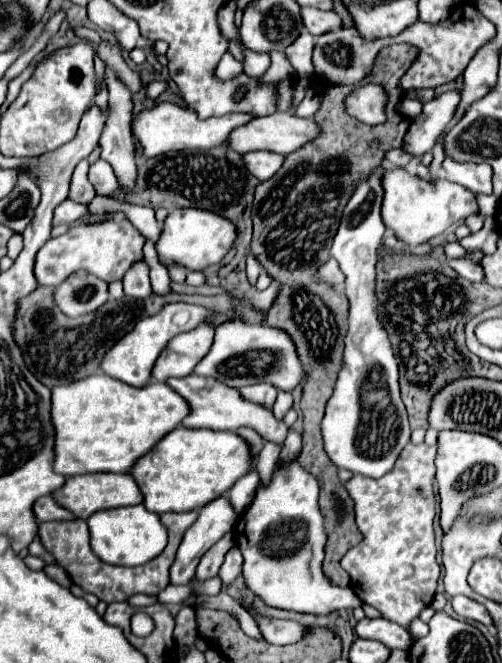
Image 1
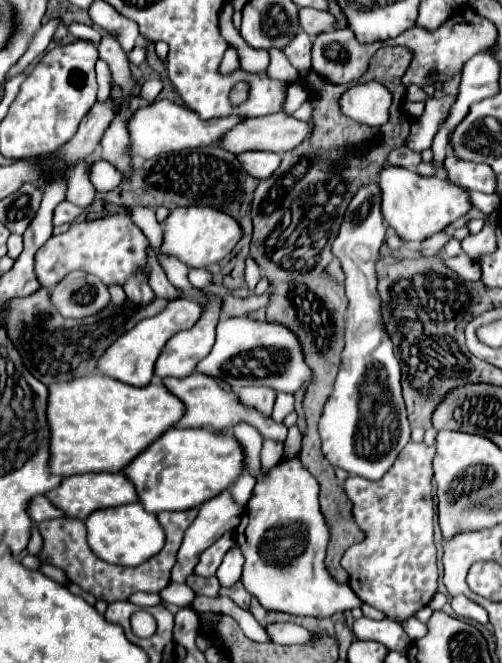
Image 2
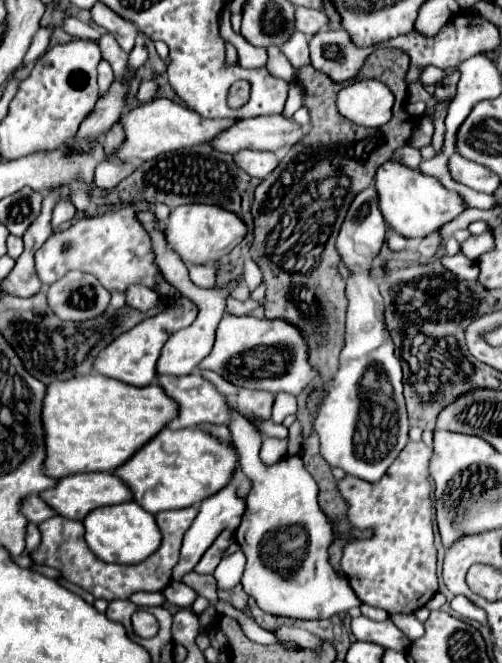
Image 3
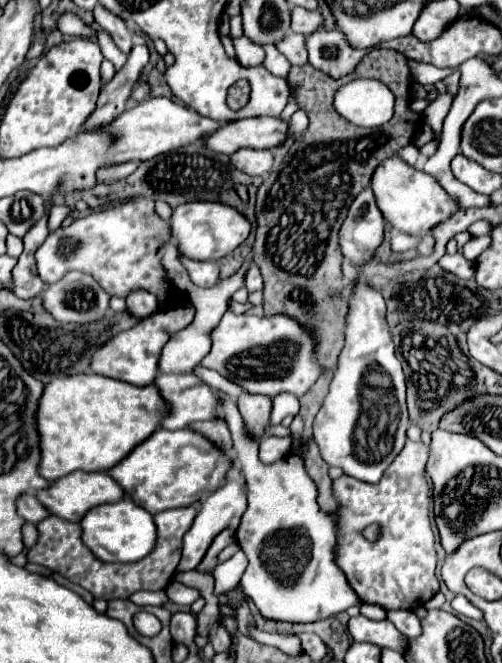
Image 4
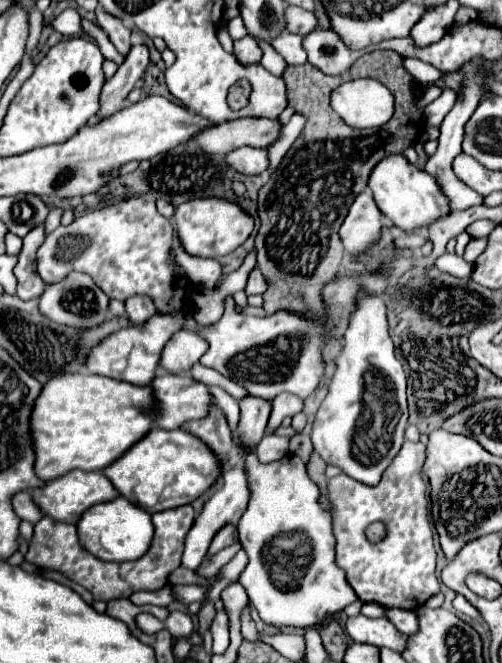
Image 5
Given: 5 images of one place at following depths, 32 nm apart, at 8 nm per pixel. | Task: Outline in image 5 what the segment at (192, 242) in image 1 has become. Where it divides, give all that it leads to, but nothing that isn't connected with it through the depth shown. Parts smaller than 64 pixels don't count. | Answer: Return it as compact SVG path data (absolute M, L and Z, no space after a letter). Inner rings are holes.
M196 198L176 208L176 230L186 252L202 258L222 258L234 252L252 232L254 218L230 200L218 198Z

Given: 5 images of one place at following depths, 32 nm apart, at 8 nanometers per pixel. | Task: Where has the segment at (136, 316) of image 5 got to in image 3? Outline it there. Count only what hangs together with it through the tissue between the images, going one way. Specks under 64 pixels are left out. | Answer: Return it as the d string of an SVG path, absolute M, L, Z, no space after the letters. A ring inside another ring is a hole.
M136 284L136 286L130 286L128 292L126 292L126 304L138 312L148 312L150 308L156 306L156 292L142 286L142 284Z

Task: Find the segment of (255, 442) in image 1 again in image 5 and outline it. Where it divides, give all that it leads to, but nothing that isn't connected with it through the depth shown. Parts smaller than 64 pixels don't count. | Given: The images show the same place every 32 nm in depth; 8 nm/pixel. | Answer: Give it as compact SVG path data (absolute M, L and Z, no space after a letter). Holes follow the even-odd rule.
M208 386L208 392L212 392L216 404L220 406L220 410L226 414L228 422L230 422L230 428L236 430L236 424L238 424L238 414L240 414L240 408L238 408L238 400L232 398L224 388L220 386ZM248 452L244 454L244 466L250 482L250 502L238 522L238 532L248 554L248 566L238 580L264 624L316 626L328 612L326 608L344 608L356 600L344 570L334 562L336 540L330 512L320 504L320 488L294 454L262 464L254 452Z

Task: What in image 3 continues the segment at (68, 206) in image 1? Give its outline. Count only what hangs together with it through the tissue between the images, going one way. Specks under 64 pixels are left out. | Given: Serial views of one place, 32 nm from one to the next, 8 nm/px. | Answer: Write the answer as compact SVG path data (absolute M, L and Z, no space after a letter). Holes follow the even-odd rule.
M68 202L56 204L56 208L52 212L52 228L58 228L64 220L74 218L74 214L76 214L76 208L72 204L68 204Z

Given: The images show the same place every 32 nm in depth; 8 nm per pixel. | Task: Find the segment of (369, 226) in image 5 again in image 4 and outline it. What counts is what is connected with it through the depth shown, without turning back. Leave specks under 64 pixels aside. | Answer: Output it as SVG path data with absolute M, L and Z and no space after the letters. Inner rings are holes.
M370 188L360 192L352 202L348 216L340 228L340 246L344 256L354 264L362 264L372 258L372 252L382 242L384 220L376 206Z

